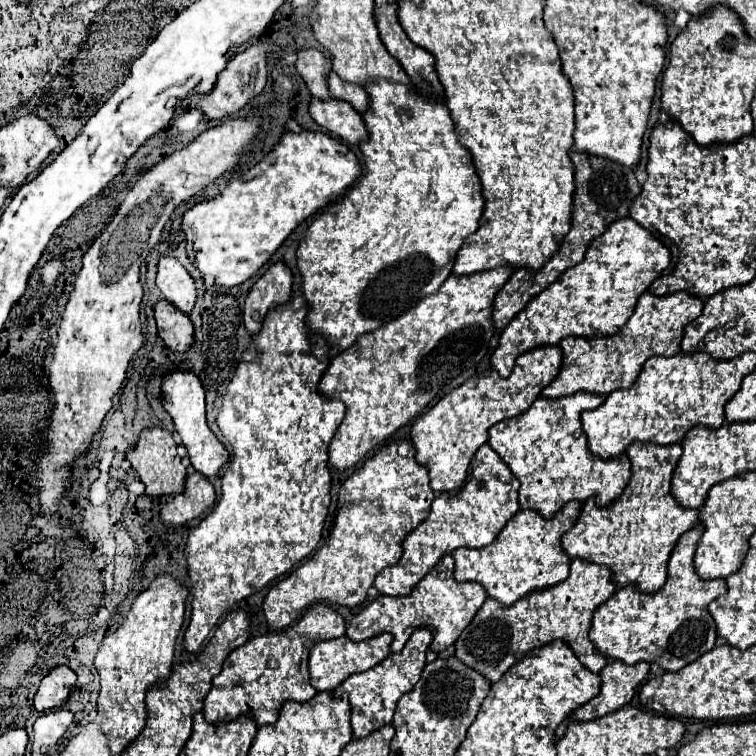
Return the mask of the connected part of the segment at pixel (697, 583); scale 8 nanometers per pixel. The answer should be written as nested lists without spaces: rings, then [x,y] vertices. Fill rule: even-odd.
[[[700,522],[680,536],[668,562],[668,580],[656,594],[642,592],[634,584],[628,584],[598,606],[590,628],[590,640],[600,654],[626,664],[644,660],[662,666],[666,672],[678,672],[714,648],[716,622],[708,612],[708,604],[726,592],[726,580],[702,580],[696,574],[694,550],[700,536]]]

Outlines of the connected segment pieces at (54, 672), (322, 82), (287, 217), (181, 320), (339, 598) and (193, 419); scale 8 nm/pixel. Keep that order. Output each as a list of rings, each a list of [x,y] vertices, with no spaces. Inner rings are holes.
[[[68,666],[52,668],[50,674],[42,678],[42,684],[34,698],[34,708],[38,712],[44,712],[62,706],[74,686],[76,686],[76,674]]]
[[[302,48],[298,50],[298,60],[296,60],[296,72],[300,78],[306,82],[308,90],[316,98],[328,98],[328,86],[326,86],[326,72],[330,70],[330,62],[326,56],[314,48]]]
[[[284,130],[280,142],[246,174],[234,178],[218,196],[190,208],[182,218],[186,248],[190,262],[204,274],[212,276],[220,286],[238,286],[246,282],[272,252],[290,236],[290,232],[308,216],[334,202],[360,174],[354,152],[324,132],[290,132]]]
[[[160,300],[154,306],[154,318],[158,324],[158,336],[170,350],[182,352],[192,344],[194,328],[190,318],[184,312],[176,310],[168,300]]]
[[[393,441],[382,446],[374,456],[370,456],[362,468],[358,468],[340,488],[338,514],[334,520],[334,528],[326,546],[318,548],[312,558],[294,568],[284,580],[280,580],[266,596],[262,608],[270,628],[282,630],[296,622],[296,618],[304,612],[304,608],[316,602],[334,602],[340,606],[360,606],[366,600],[368,588],[374,584],[374,578],[388,566],[396,564],[402,556],[402,542],[408,532],[412,532],[428,514],[430,504],[436,494],[430,488],[430,476],[424,466],[415,460],[416,451],[410,441]]]
[[[174,368],[164,374],[162,378],[162,406],[164,410],[172,416],[178,434],[182,436],[182,444],[188,450],[192,466],[204,474],[204,476],[216,476],[218,470],[226,464],[228,452],[226,448],[218,442],[218,438],[212,438],[212,432],[206,424],[206,408],[204,408],[204,388],[200,378],[192,370],[180,370]],[[174,372],[174,374],[172,374]]]

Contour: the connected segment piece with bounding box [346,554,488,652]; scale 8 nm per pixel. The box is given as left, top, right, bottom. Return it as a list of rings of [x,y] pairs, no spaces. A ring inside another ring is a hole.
[[[450,554],[442,556],[436,566],[414,586],[408,596],[378,596],[372,604],[362,608],[348,624],[346,636],[350,640],[368,640],[382,632],[390,632],[394,636],[392,652],[400,652],[414,630],[428,628],[434,636],[432,650],[442,652],[450,644],[454,644],[464,630],[466,624],[472,622],[474,614],[486,600],[486,590],[478,582],[456,582],[452,576],[454,558]]]

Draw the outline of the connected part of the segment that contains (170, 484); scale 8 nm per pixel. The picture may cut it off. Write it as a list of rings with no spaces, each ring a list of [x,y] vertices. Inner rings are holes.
[[[146,428],[142,430],[136,446],[128,452],[128,462],[138,472],[140,480],[146,484],[148,496],[164,496],[164,494],[178,494],[184,492],[184,480],[186,480],[186,468],[180,462],[180,456],[176,454],[176,442],[172,434],[164,428]]]

